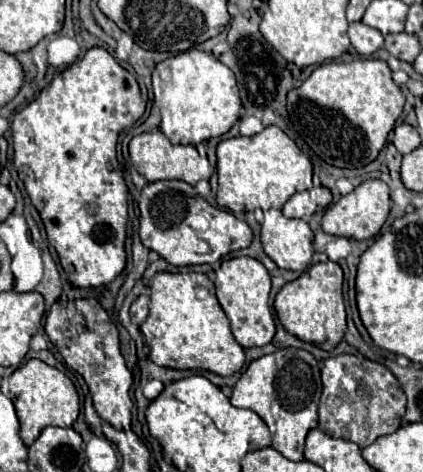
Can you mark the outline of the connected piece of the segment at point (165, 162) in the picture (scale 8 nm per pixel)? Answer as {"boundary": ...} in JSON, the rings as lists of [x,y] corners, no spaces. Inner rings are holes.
{"boundary":[[[148,131],[136,135],[129,143],[129,157],[140,175],[148,181],[160,179],[180,179],[190,185],[196,185],[200,179],[210,179],[212,167],[207,157],[202,157],[194,145],[172,145],[162,131]]]}

